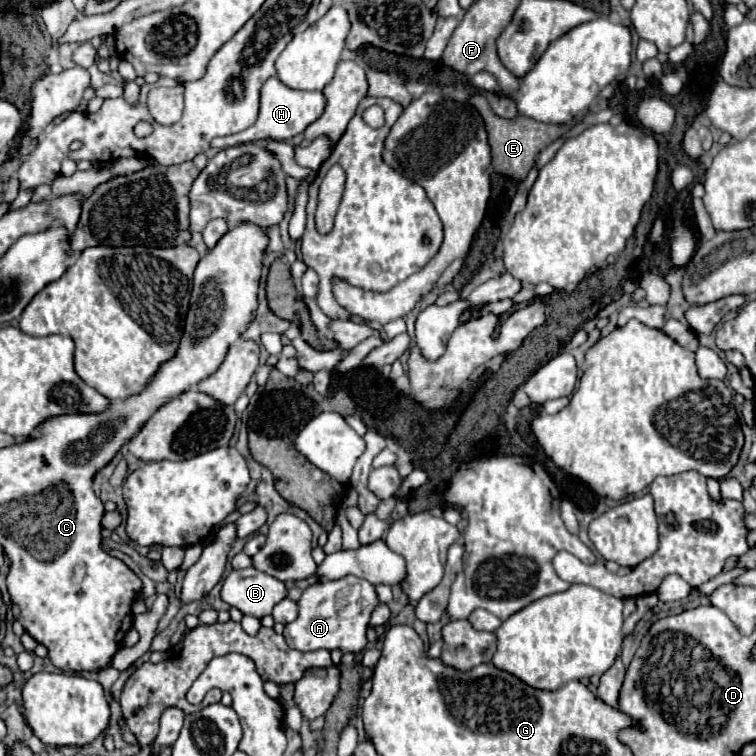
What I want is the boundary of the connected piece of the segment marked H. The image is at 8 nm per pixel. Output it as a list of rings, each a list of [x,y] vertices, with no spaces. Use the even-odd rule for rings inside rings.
[[[269,77],[261,87],[261,111],[259,111],[257,121],[237,135],[213,139],[211,147],[217,147],[217,149],[223,147],[225,149],[225,147],[241,145],[241,143],[251,143],[257,139],[261,139],[261,141],[269,141],[269,139],[287,141],[295,135],[303,133],[307,125],[317,121],[319,115],[323,113],[323,109],[325,109],[325,97],[321,91],[295,91],[295,89],[283,85],[277,77]]]

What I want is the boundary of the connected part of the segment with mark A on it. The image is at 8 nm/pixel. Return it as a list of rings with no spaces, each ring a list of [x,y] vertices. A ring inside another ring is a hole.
[[[343,577],[337,581],[317,581],[303,589],[297,601],[299,613],[293,623],[285,625],[285,641],[297,651],[317,651],[317,649],[339,649],[341,653],[359,653],[367,645],[367,625],[371,611],[377,607],[379,599],[375,587],[365,579]]]

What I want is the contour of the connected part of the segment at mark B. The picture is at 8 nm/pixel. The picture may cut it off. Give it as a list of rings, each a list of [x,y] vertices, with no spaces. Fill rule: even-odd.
[[[253,567],[231,571],[221,587],[221,599],[243,615],[257,619],[271,615],[273,607],[287,595],[285,585]]]

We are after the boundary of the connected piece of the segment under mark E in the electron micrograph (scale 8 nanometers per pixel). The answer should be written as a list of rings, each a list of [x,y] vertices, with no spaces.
[[[479,93],[469,97],[469,103],[483,115],[485,121],[485,129],[489,135],[489,145],[491,145],[491,157],[493,157],[493,169],[501,175],[511,177],[513,181],[523,181],[527,177],[527,173],[533,169],[535,159],[539,155],[541,149],[545,149],[549,143],[553,143],[555,139],[563,137],[571,125],[549,125],[549,123],[535,123],[535,119],[527,119],[525,115],[517,115],[515,119],[501,119],[497,117],[487,99]]]

